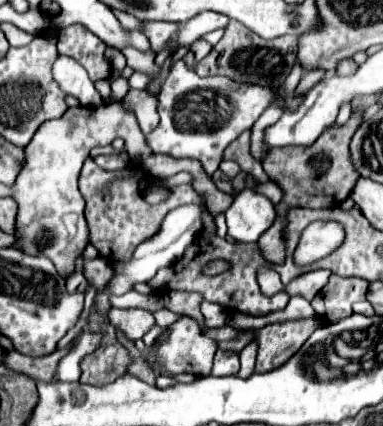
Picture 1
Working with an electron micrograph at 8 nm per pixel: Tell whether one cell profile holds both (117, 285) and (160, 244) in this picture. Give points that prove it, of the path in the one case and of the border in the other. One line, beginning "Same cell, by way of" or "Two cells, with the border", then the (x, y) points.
Same cell, by way of (148, 256)

